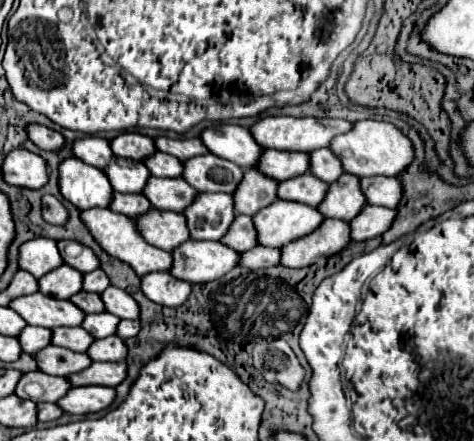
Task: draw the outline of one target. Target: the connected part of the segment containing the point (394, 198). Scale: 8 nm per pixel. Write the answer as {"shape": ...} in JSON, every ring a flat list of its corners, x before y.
{"shape":[[369,177,363,179,363,193,367,191,371,205,383,205,383,207,399,207,403,199,403,183,399,177]]}

